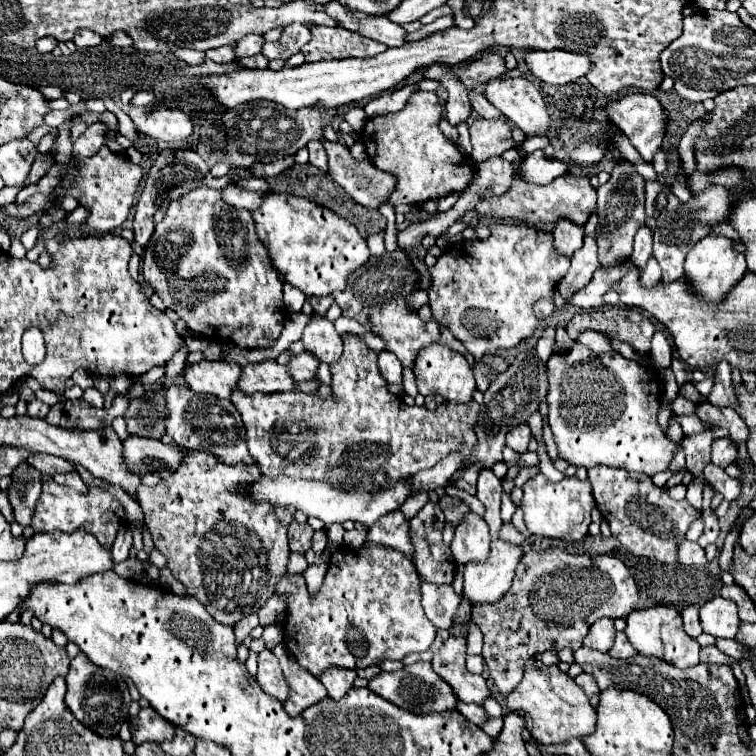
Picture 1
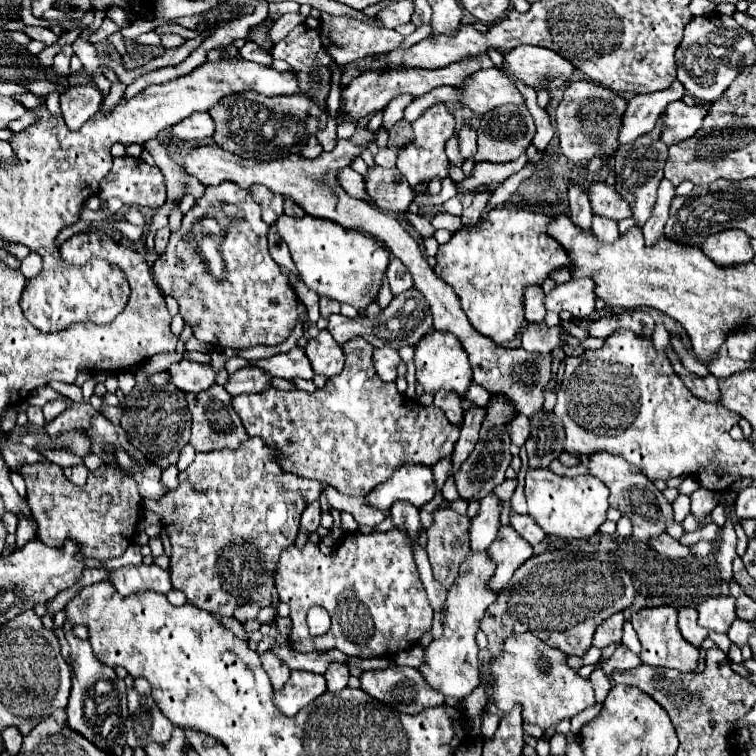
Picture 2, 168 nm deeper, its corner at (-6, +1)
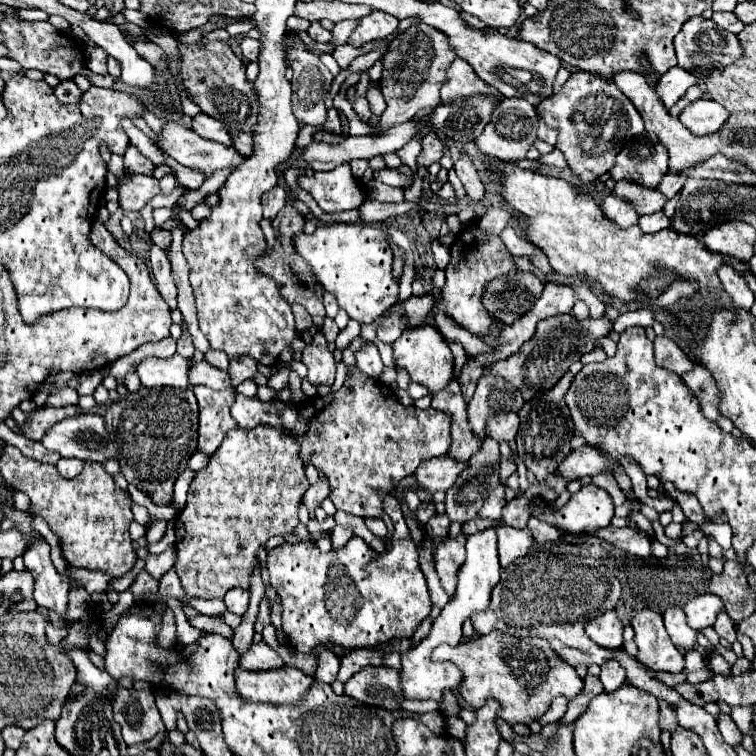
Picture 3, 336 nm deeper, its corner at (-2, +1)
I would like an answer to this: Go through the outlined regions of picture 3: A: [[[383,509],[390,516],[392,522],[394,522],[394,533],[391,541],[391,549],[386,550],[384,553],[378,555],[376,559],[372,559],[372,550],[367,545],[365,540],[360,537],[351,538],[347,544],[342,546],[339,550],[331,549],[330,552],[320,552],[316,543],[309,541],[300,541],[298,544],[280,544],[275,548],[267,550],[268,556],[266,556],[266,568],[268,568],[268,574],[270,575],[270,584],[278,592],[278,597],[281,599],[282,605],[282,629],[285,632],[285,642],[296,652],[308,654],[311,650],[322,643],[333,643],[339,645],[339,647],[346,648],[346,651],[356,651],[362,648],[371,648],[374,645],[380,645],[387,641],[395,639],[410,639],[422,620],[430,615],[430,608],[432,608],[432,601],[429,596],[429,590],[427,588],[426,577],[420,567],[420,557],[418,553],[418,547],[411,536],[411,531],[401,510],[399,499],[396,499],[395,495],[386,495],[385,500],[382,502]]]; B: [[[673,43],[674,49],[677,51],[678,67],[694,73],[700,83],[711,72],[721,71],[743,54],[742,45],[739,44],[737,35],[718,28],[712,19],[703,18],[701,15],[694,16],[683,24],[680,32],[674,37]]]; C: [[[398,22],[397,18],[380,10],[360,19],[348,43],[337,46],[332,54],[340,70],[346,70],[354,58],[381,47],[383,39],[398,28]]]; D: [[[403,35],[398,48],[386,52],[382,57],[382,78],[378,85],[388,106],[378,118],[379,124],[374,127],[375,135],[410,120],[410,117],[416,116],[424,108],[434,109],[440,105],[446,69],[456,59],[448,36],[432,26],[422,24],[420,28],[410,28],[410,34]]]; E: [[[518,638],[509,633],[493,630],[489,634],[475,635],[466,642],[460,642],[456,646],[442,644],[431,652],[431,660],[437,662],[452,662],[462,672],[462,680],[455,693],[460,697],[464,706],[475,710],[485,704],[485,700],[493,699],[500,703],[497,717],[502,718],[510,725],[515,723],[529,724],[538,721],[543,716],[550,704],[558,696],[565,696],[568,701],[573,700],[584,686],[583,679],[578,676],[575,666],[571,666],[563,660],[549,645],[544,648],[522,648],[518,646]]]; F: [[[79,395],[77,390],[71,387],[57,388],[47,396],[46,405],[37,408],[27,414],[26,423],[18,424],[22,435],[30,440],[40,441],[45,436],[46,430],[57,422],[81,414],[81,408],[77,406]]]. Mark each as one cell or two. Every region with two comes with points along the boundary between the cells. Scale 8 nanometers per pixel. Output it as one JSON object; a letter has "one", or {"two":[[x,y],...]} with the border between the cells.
{"A":"one","B":"one","C":{"two":[[382,39],[375,39],[362,47],[354,47],[346,43]]},"D":"one","E":"one","F":{"two":[[46,405],[53,407],[76,405]]}}

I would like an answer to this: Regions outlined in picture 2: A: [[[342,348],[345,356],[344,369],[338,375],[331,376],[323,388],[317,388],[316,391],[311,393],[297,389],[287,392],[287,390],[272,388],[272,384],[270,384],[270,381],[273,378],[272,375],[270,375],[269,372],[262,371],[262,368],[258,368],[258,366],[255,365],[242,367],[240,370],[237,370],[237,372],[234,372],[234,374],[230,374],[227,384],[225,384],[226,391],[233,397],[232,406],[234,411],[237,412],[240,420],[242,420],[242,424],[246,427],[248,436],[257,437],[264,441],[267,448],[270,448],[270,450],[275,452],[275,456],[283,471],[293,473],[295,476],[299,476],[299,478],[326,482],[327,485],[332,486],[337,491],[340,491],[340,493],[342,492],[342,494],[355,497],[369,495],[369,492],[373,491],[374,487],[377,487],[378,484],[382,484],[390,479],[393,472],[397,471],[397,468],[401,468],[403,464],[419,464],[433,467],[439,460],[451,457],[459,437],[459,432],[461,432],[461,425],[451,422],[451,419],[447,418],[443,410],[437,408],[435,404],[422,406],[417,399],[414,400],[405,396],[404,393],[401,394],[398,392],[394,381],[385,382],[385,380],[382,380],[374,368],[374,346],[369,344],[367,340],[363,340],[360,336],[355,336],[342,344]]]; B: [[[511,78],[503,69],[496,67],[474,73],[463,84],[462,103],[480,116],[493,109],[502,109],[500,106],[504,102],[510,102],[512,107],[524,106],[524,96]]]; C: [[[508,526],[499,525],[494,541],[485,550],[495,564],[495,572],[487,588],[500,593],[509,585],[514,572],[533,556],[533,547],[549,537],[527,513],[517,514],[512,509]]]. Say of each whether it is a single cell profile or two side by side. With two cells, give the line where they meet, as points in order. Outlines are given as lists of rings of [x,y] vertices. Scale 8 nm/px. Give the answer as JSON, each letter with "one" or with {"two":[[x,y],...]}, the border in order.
{"A":{"two":[[271,387],[263,391],[242,392],[233,397]]},"B":"one","C":{"two":[[509,524],[521,536],[533,546]]}}

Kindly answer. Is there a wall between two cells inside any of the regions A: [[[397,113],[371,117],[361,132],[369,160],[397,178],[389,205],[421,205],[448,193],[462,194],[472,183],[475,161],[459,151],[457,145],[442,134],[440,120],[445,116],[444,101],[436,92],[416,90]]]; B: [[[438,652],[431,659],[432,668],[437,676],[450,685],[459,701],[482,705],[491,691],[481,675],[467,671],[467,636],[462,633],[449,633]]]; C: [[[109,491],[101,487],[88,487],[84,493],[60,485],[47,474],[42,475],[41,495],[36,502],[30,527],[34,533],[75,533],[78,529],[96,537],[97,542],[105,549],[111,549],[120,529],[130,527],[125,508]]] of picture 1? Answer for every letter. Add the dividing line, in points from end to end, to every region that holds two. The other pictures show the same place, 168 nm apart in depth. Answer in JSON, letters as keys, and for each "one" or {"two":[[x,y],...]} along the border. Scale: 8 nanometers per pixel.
{"A":"one","B":"one","C":"one"}

